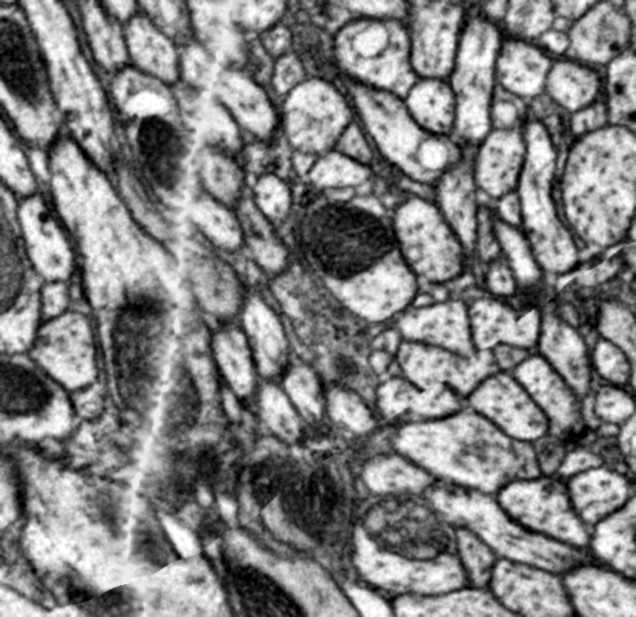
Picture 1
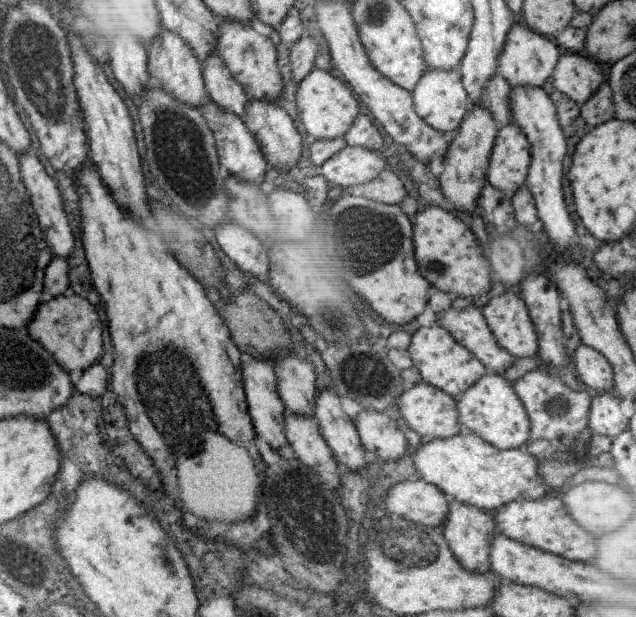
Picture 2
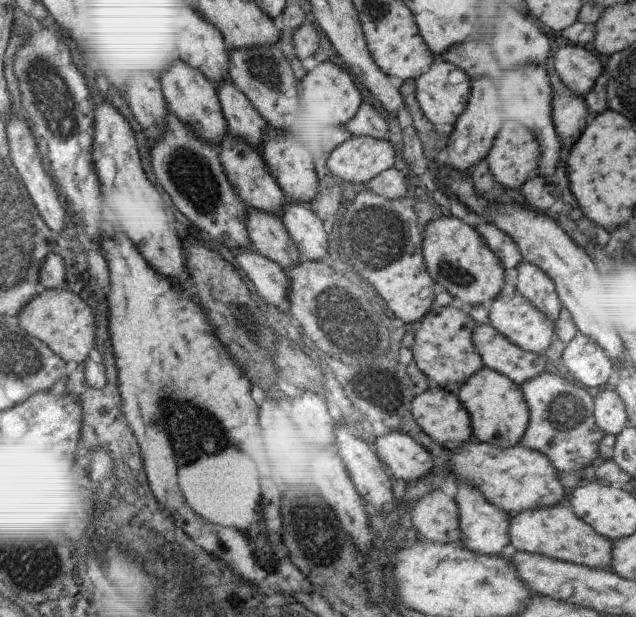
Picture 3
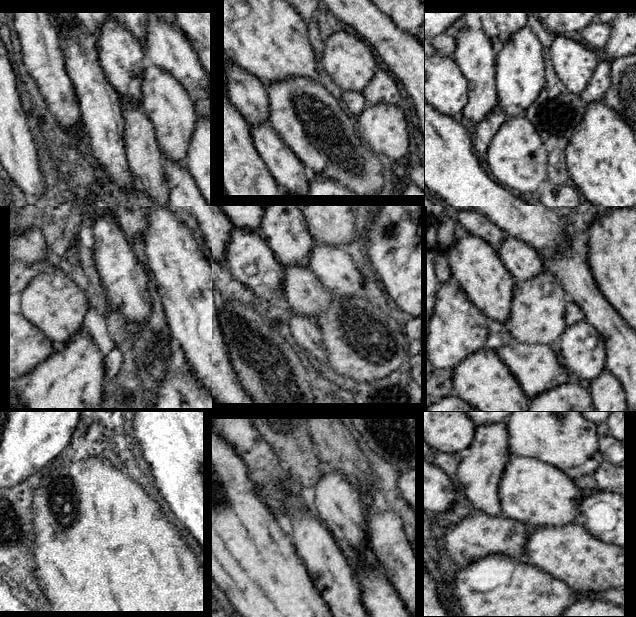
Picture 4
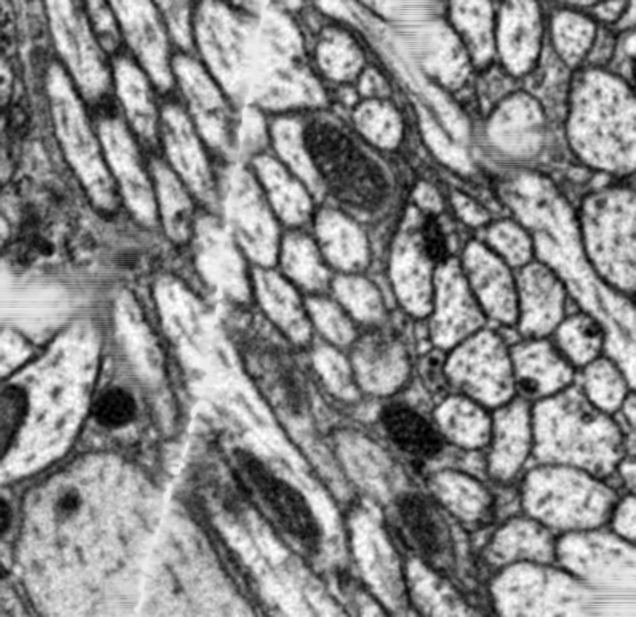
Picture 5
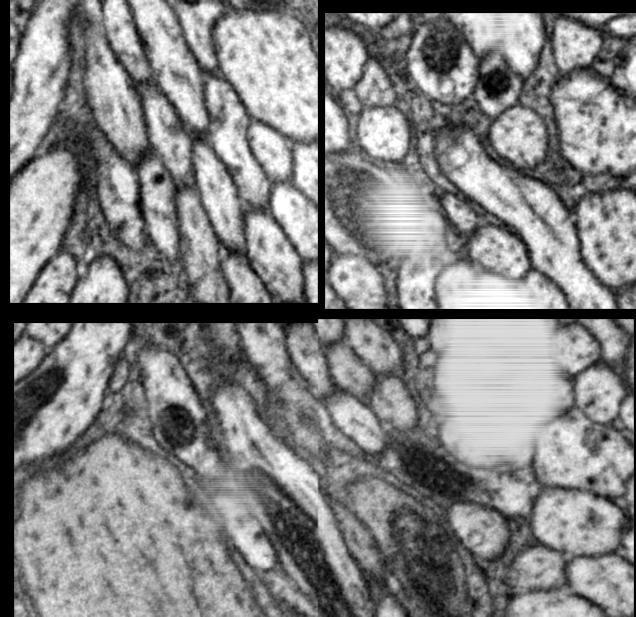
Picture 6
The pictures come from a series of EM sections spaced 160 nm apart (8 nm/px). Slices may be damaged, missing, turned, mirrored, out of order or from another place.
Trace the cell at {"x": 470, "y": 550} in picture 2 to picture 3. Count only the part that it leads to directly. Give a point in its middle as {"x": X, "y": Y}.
{"x": 484, "y": 528}

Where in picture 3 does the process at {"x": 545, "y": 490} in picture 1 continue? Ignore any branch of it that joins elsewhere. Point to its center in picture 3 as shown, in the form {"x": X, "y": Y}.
{"x": 558, "y": 533}

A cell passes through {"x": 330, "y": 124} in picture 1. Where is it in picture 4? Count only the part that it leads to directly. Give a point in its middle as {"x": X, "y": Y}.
{"x": 348, "y": 60}

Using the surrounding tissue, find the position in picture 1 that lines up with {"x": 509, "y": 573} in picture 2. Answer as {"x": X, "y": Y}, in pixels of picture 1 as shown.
{"x": 520, "y": 560}

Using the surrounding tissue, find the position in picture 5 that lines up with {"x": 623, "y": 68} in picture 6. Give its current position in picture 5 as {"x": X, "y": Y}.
{"x": 617, "y": 49}

